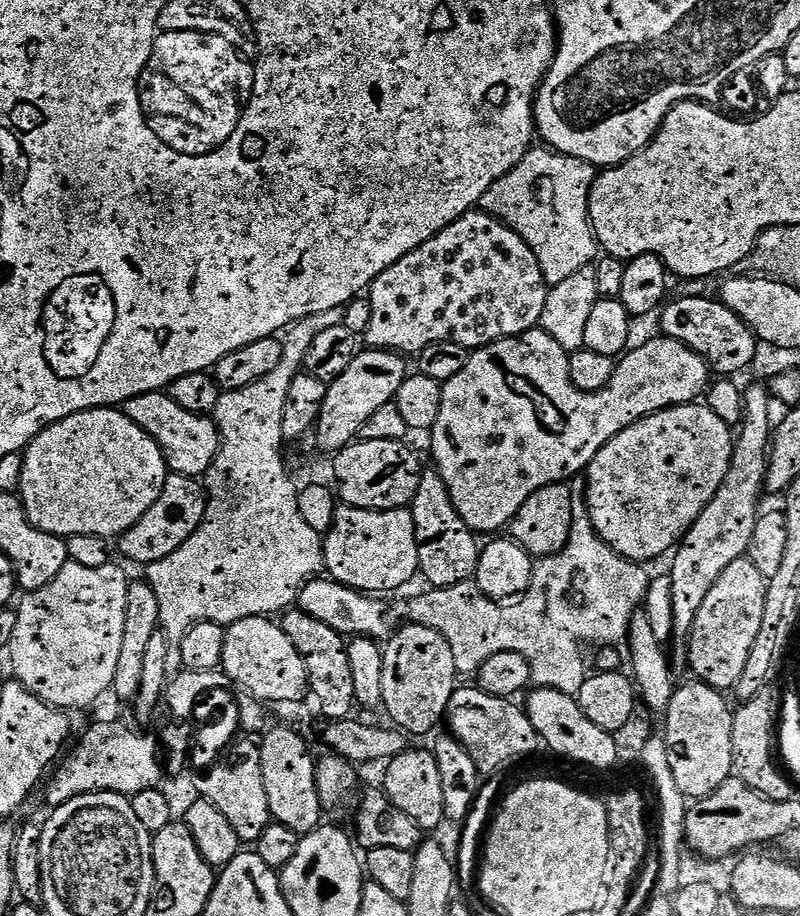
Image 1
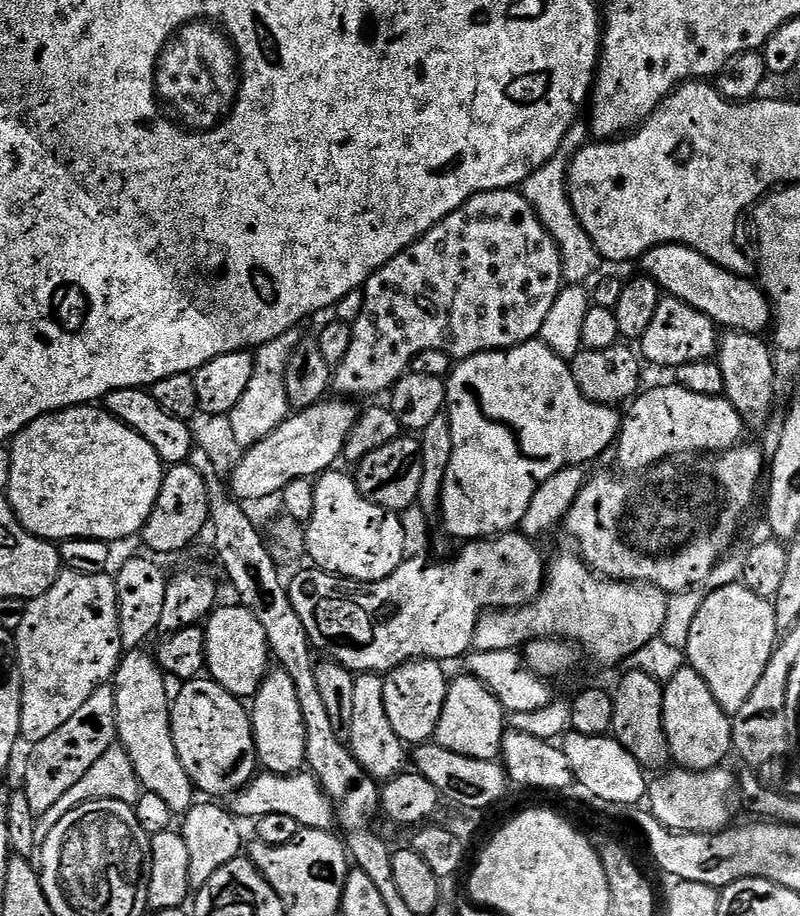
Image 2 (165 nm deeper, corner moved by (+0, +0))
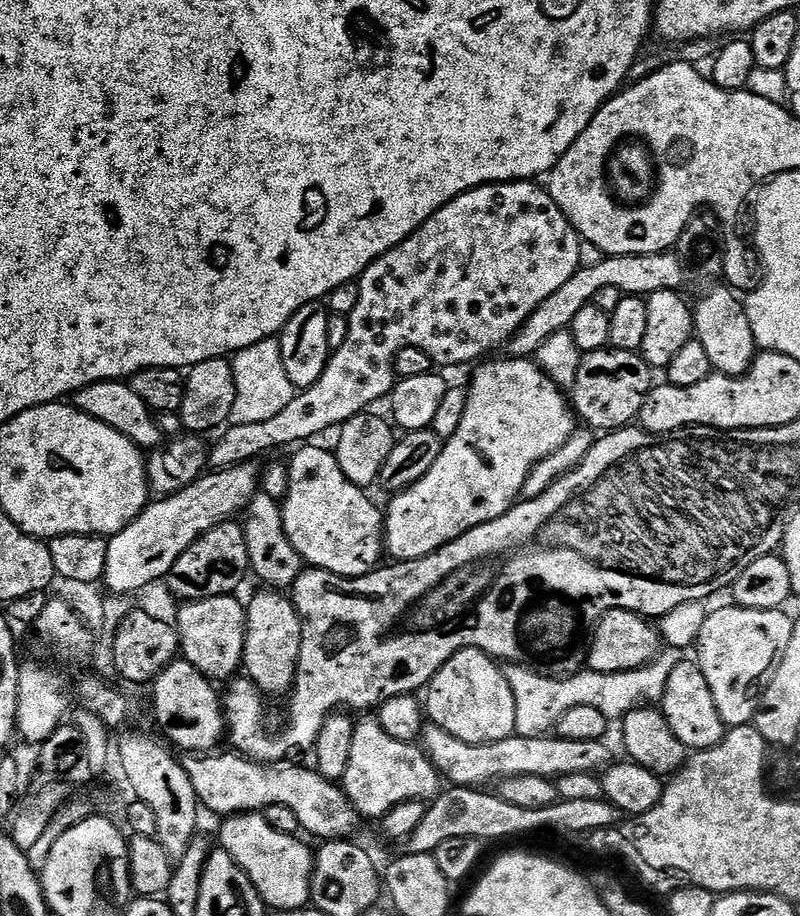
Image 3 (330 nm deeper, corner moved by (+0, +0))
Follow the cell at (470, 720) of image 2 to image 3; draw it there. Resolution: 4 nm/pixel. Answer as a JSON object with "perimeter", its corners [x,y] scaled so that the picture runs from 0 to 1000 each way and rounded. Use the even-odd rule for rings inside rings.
{"perimeter":[[[601,707],[573,709],[543,736],[533,759],[534,785],[578,810],[611,812],[645,802],[643,753],[633,745],[629,728]]]}

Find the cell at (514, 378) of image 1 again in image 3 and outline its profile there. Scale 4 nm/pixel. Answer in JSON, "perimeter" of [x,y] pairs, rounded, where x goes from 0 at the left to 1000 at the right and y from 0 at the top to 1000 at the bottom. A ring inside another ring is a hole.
{"perimeter":[[[629,391],[630,393],[611,392],[611,397],[601,396],[595,407],[590,410],[590,419],[584,420],[585,433],[583,434],[583,452],[578,452],[578,465],[573,465],[573,469],[568,469],[568,474],[554,481],[548,500],[543,504],[543,509],[538,509],[538,513],[533,513],[533,517],[523,526],[518,526],[513,532],[504,533],[500,537],[494,538],[489,543],[485,555],[480,559],[480,597],[484,606],[491,612],[521,611],[529,607],[535,607],[540,603],[545,603],[553,596],[558,596],[563,592],[568,592],[578,583],[583,583],[588,579],[593,579],[598,574],[603,574],[608,570],[618,570],[618,566],[628,566],[628,561],[633,561],[639,557],[640,551],[651,545],[655,527],[660,524],[661,517],[666,511],[684,498],[690,498],[701,487],[710,481],[715,473],[723,466],[721,455],[718,453],[718,447],[713,440],[711,433],[698,422],[693,416],[686,413],[680,405],[671,400],[669,392],[665,391]]]}

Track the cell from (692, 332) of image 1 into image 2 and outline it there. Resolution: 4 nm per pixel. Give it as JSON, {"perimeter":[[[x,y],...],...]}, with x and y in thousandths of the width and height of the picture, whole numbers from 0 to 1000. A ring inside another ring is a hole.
{"perimeter":[[[831,322],[826,326],[823,338],[818,338],[818,347],[808,365],[803,365],[803,369],[798,372],[798,384],[809,396],[811,393],[825,402],[843,404],[863,395],[891,392],[900,379],[900,369],[898,355],[886,345],[878,343],[878,338],[868,338],[868,334]]]}

